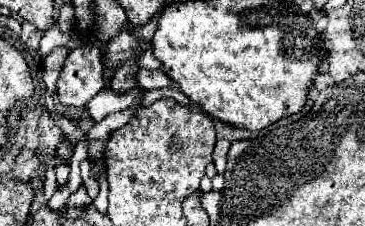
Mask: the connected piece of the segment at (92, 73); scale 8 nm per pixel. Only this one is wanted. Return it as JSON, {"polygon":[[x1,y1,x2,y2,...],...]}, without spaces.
{"polygon":[[89,42,83,48,71,50,57,80,61,104,67,108,87,106,87,102,105,86,101,76,103,64,99,42]]}

